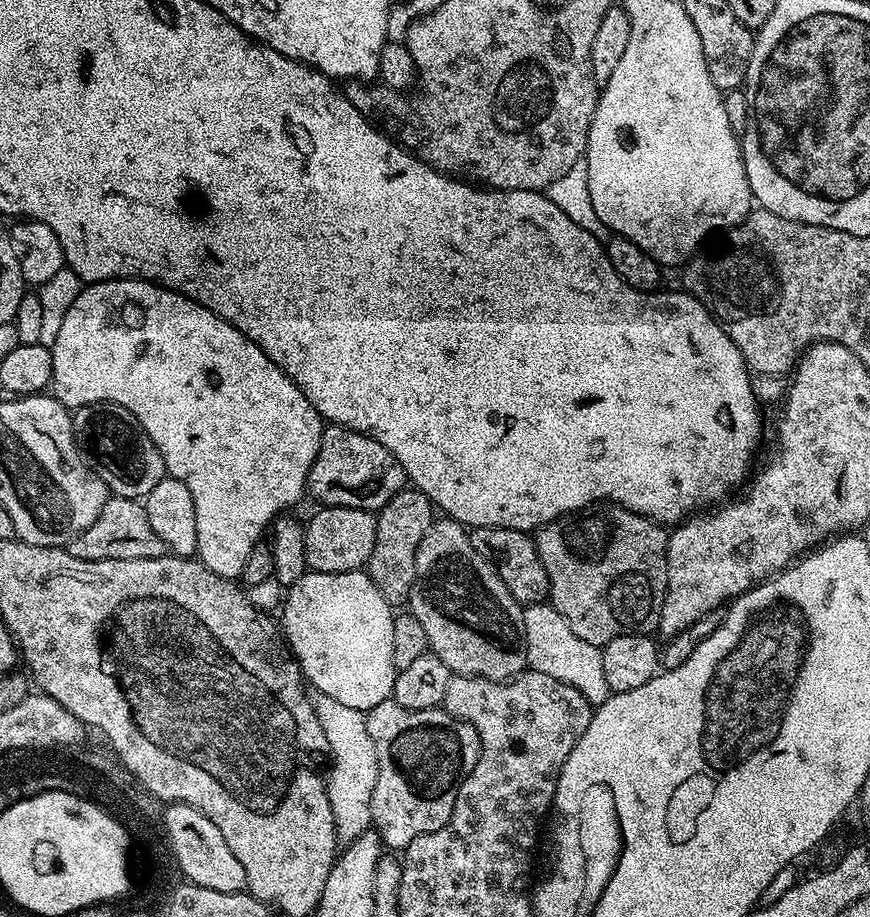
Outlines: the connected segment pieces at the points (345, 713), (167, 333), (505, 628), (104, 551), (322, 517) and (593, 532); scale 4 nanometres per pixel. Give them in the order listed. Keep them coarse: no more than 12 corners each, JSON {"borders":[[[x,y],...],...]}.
{"borders":[[[321,695],[336,839],[369,831],[378,778],[365,713]],[[139,278],[81,287],[65,408],[117,404],[236,580],[326,424],[250,338]],[[433,519],[412,616],[453,674],[525,671],[524,608],[469,529]],[[112,496],[67,544],[74,558],[165,555],[140,500]],[[320,506],[304,524],[313,572],[358,572],[374,554],[367,508]],[[604,502],[535,533],[586,642],[655,633],[668,532]]]}

